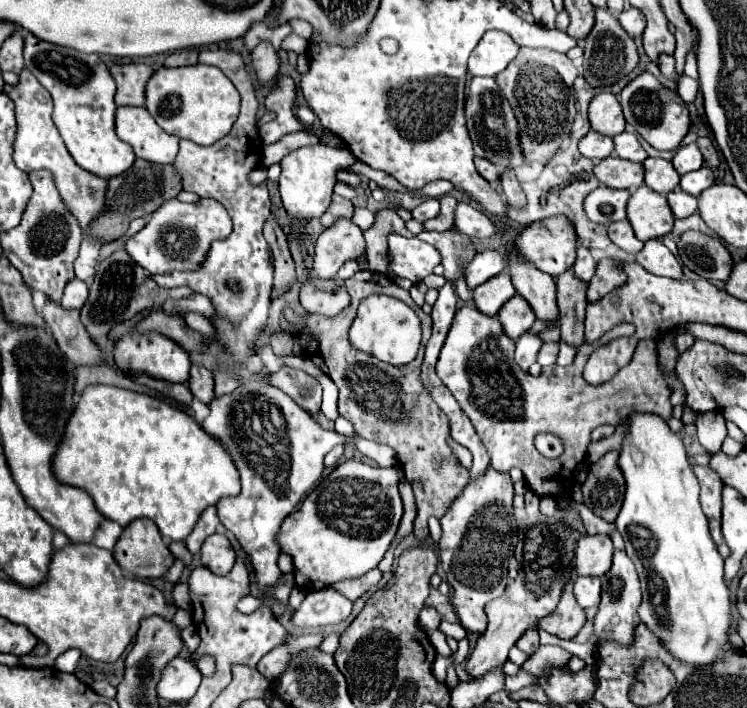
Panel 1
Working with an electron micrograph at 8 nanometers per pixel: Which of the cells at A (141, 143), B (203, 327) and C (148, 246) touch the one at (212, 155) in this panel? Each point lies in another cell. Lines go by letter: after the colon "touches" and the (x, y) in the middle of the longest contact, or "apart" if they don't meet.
A: touches (177, 153)
B: touches (214, 327)
C: touches (211, 243)

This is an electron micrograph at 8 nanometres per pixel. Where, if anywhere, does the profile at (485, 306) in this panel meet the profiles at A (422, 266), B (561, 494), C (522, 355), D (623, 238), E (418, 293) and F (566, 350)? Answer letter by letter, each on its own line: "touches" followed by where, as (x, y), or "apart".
A: apart
B: touches (482, 312)
C: apart
D: apart
E: apart
F: apart

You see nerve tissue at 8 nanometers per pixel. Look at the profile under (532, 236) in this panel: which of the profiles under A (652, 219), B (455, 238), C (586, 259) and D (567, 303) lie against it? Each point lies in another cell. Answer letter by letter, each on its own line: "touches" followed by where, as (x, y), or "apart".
A: apart
B: apart
C: touches (575, 259)
D: touches (563, 272)

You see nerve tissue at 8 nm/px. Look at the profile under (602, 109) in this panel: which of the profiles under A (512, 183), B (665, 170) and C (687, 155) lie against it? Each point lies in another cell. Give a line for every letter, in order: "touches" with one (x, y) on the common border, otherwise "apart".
A: apart
B: apart
C: apart

